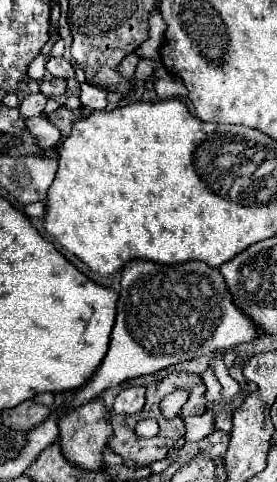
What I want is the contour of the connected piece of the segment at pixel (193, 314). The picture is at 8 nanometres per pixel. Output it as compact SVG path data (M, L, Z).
M137 262L129 264L121 276L117 320L111 332L109 352L93 378L75 392L73 400L67 404L71 408L101 396L109 386L129 378L153 374L183 360L213 354L259 336L251 320L245 320L245 316L233 308L221 272L209 268L205 262L173 266Z

